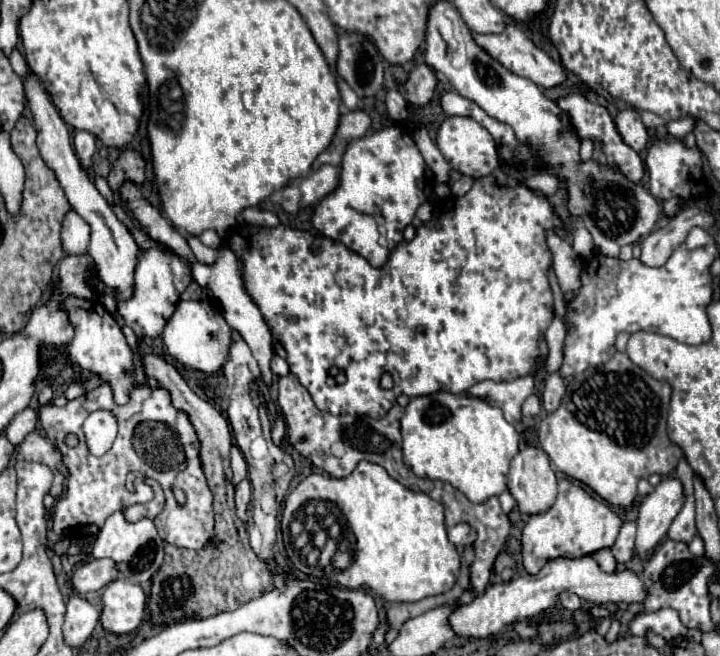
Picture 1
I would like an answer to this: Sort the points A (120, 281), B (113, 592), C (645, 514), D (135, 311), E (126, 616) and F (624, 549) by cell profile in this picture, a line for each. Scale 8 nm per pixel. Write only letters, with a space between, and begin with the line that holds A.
A
B E
C
D
F

